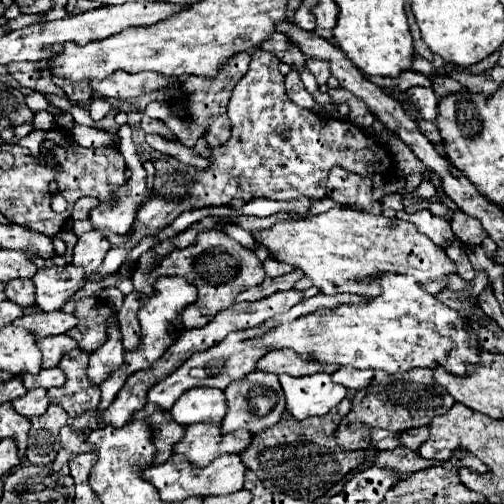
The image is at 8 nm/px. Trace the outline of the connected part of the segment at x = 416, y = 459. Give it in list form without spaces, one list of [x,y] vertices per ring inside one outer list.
[[[398,446],[398,448],[394,448],[394,450],[380,452],[380,458],[374,458],[374,464],[376,464],[376,466],[386,466],[386,468],[390,468],[390,470],[398,470],[398,472],[402,472],[402,474],[412,474],[412,472],[430,468],[430,466],[434,466],[436,462],[422,458],[422,456],[420,456],[418,452],[414,452],[414,450],[408,450],[408,448],[404,448],[404,446]]]

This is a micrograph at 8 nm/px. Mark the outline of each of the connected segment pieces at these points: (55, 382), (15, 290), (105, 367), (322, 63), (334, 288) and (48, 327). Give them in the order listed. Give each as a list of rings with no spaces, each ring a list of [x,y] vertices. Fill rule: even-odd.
[[[50,368],[50,370],[42,370],[40,374],[24,374],[22,376],[24,386],[30,388],[58,388],[64,386],[66,382],[66,374],[60,368]]]
[[[14,280],[6,284],[6,296],[8,300],[16,302],[20,308],[36,306],[34,300],[34,282],[32,280]]]
[[[110,324],[108,328],[108,340],[90,354],[90,366],[88,366],[88,378],[94,384],[104,382],[116,366],[122,366],[124,362],[124,346],[122,346],[122,334],[118,324]]]
[[[308,58],[306,60],[308,70],[314,74],[314,78],[318,80],[318,84],[326,84],[328,76],[330,76],[330,64],[326,60],[318,60],[318,58]]]
[[[336,206],[314,218],[278,222],[270,230],[256,234],[256,242],[266,246],[278,262],[304,270],[324,294],[378,296],[381,288],[375,279],[384,272],[414,276],[430,294],[440,294],[446,288],[446,276],[458,274],[456,264],[446,256],[444,248],[420,234],[414,224],[352,208]]]
[[[38,310],[36,314],[28,314],[24,318],[18,318],[18,322],[14,322],[14,324],[32,330],[38,338],[46,338],[46,336],[66,334],[70,328],[78,326],[78,318],[74,314],[66,314],[66,312]]]

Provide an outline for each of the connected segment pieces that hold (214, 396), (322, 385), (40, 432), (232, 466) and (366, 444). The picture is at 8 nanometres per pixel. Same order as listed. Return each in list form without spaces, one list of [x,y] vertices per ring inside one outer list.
[[[192,388],[182,394],[170,414],[182,426],[196,422],[222,422],[226,416],[226,396],[216,388]]]
[[[328,372],[302,378],[280,374],[278,378],[286,394],[286,410],[298,420],[328,414],[348,392],[342,384],[332,382]]]
[[[50,404],[46,414],[30,418],[32,428],[28,436],[28,450],[26,458],[30,464],[52,464],[58,450],[60,440],[58,432],[62,426],[68,424],[68,414],[60,406]]]
[[[174,454],[168,462],[146,468],[144,476],[148,478],[148,482],[152,482],[156,486],[156,490],[164,502],[180,502],[190,496],[224,496],[224,494],[238,492],[244,488],[246,470],[248,468],[242,462],[240,454],[222,454],[220,458],[210,462],[210,466],[204,466],[204,468],[190,466],[186,456]]]
[[[414,368],[402,374],[388,374],[376,370],[372,386],[368,386],[366,390],[358,390],[358,394],[354,396],[352,410],[346,416],[346,428],[340,426],[336,438],[338,444],[346,450],[368,450],[372,442],[370,438],[372,428],[386,428],[398,432],[398,430],[424,426],[426,420],[432,422],[432,418],[446,414],[450,406],[454,406],[454,402],[456,400],[448,394],[446,388],[442,388],[434,380],[432,370],[428,368]]]

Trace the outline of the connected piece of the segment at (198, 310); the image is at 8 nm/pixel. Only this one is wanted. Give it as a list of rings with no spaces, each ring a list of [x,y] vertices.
[[[206,230],[206,232],[198,234],[198,244],[184,248],[184,250],[174,250],[162,262],[154,262],[154,256],[150,252],[142,254],[132,272],[134,288],[138,292],[144,292],[146,296],[150,296],[154,292],[152,288],[154,288],[156,278],[164,276],[164,274],[184,276],[190,284],[194,284],[198,288],[198,302],[188,306],[182,314],[186,330],[206,326],[220,310],[230,308],[236,302],[236,296],[240,292],[248,290],[252,286],[258,286],[264,280],[264,268],[262,268],[262,262],[258,260],[258,256],[254,254],[254,250],[238,244],[236,240],[232,240],[230,236],[226,236],[224,232],[218,232],[218,230]]]

